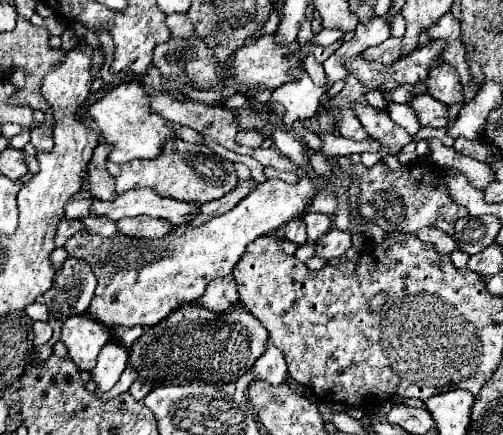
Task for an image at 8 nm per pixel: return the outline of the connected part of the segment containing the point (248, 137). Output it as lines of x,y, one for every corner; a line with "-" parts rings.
239,131
236,135
236,141
239,141
241,145
247,145
247,147
255,149
255,147
261,147
265,137
259,131

